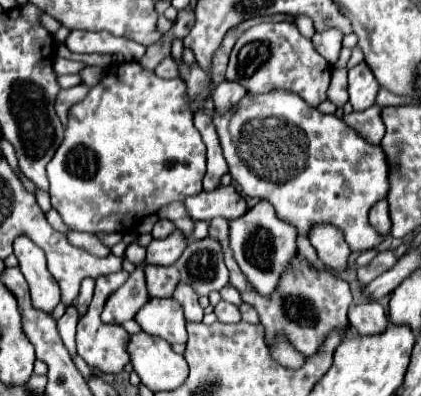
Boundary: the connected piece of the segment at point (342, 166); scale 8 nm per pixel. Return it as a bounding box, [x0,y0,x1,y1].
[211,89,389,253]

